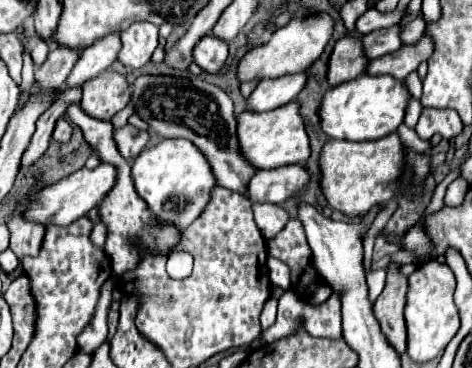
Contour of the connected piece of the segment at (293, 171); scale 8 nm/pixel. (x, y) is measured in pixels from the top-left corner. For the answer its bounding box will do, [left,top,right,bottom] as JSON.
[247,164,309,202]

